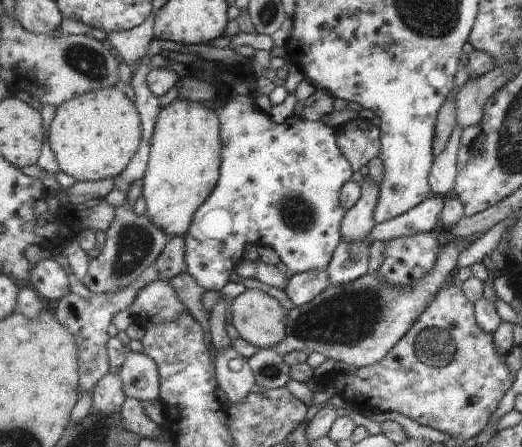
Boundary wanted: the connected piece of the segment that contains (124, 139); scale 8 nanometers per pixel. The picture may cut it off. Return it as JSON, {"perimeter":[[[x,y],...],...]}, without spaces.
{"perimeter":[[[101,88],[85,96],[77,96],[58,107],[50,128],[50,146],[56,154],[60,170],[77,181],[117,179],[132,164],[144,141],[144,122],[127,92],[117,88]]]}

